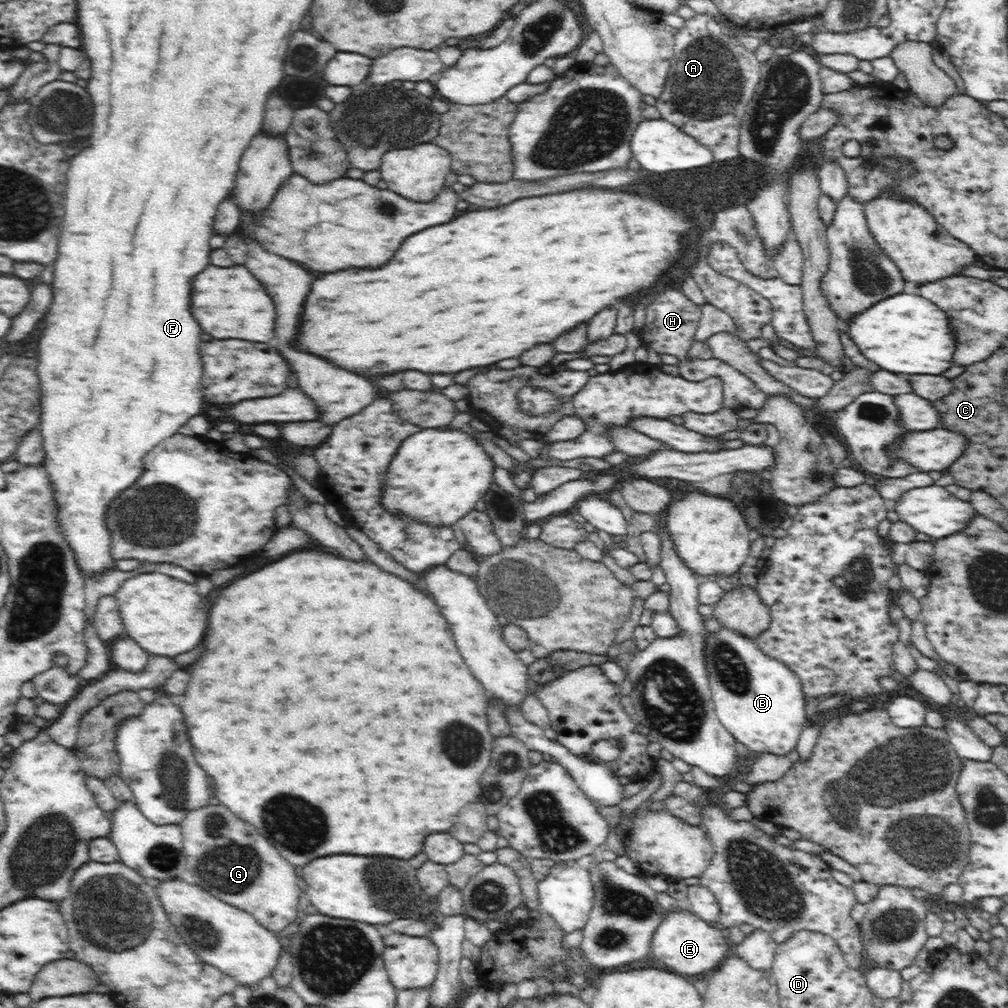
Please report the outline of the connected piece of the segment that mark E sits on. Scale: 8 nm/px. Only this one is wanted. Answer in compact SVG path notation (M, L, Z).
M679 903L678 910L668 909L662 914L662 920L650 940L649 954L664 968L672 968L672 972L676 974L698 976L714 970L724 960L724 956L728 954L728 939L720 934L718 926L693 914L687 903Z

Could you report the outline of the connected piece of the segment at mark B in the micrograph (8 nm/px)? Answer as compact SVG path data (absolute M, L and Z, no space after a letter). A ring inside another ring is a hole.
M720 626L717 631L707 631L705 643L705 666L710 670L710 688L720 722L746 750L779 754L794 762L798 738L809 722L799 676L762 653L755 640L731 629Z

